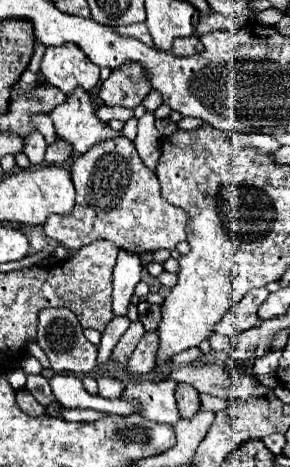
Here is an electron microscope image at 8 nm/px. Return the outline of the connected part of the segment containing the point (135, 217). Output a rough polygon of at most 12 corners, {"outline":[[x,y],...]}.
{"outline":[[124,136],[92,146],[70,174],[76,208],[46,236],[76,252],[174,250],[182,208]]}

